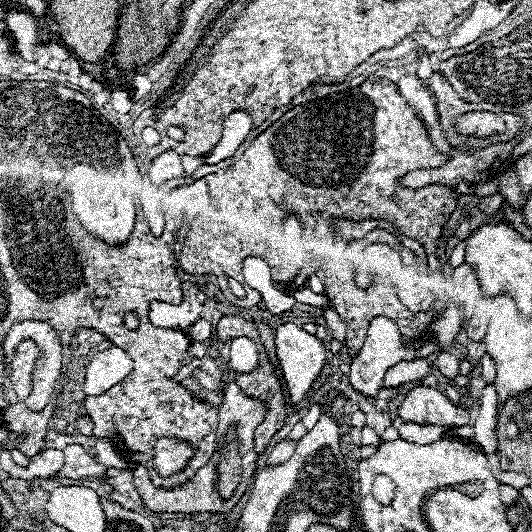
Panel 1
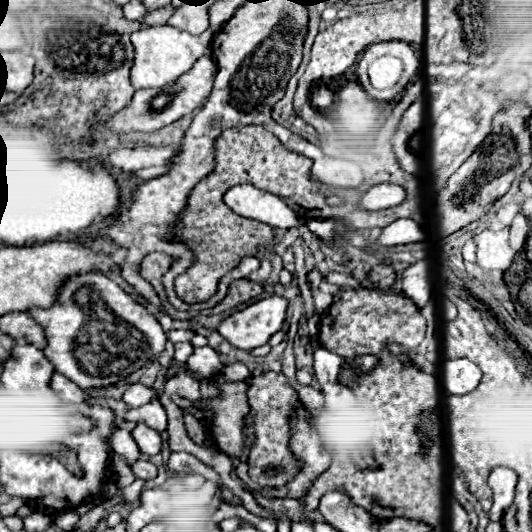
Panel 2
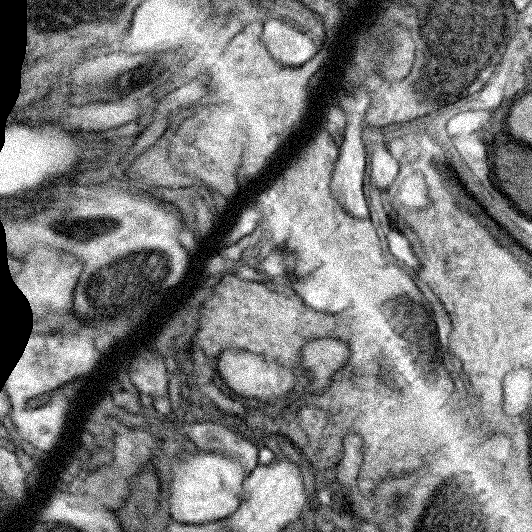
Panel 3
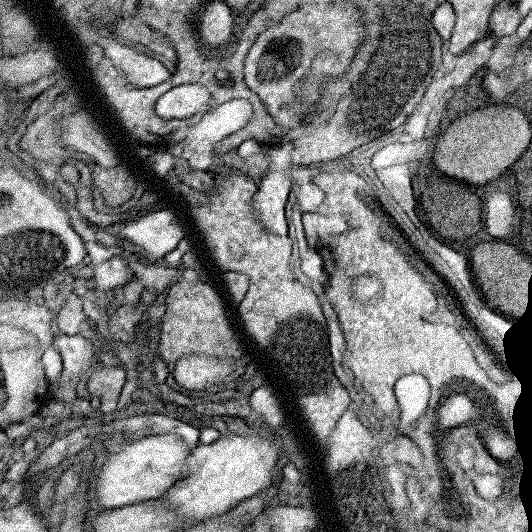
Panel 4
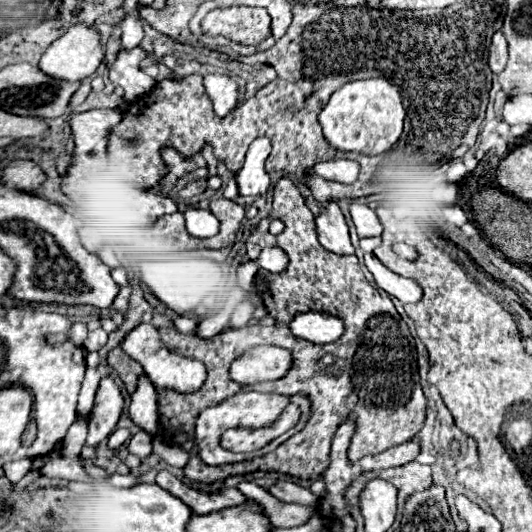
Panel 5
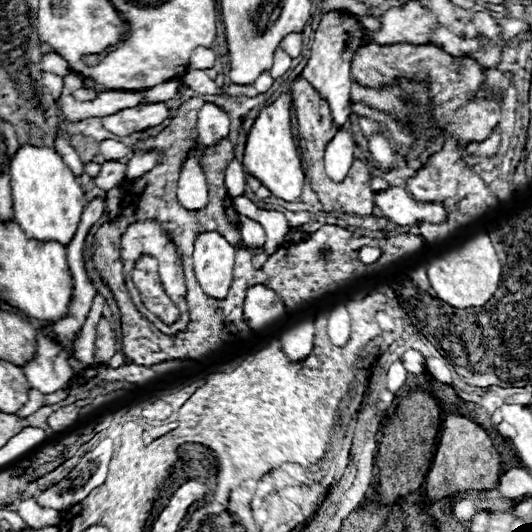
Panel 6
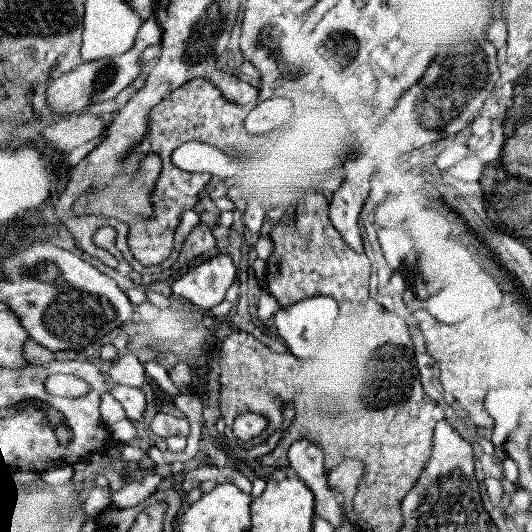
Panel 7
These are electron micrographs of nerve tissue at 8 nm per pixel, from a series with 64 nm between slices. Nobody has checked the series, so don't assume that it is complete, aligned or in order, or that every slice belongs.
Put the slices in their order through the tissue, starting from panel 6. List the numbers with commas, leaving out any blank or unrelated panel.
6, 5, 1, 3, 4, 7, 2

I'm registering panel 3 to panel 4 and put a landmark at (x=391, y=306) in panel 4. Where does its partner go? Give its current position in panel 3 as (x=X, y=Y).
(x=490, y=288)

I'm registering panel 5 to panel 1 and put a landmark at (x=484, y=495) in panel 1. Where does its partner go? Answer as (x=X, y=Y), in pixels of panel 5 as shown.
(x=20, y=448)

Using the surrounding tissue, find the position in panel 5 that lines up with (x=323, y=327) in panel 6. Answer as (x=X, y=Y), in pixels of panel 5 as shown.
(x=403, y=265)

